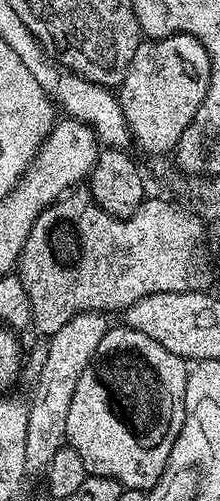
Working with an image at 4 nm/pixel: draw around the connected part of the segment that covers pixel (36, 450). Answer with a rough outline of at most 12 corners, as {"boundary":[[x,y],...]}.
{"boundary":[[86,311],[49,336],[29,400],[26,465],[67,446],[76,381],[108,330]]}

